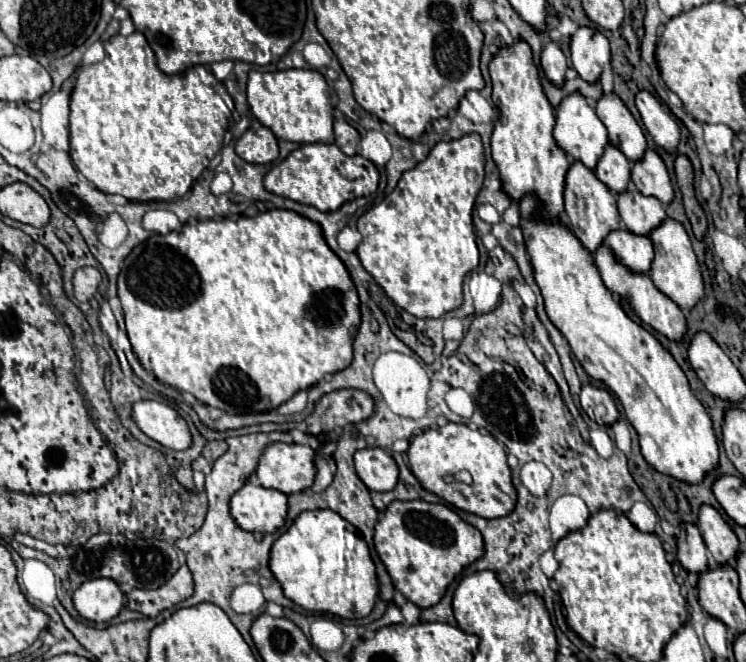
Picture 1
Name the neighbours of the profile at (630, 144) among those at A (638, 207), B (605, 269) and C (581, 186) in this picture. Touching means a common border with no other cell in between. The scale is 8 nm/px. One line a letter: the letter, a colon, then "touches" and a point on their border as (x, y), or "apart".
A: apart
B: apart
C: apart

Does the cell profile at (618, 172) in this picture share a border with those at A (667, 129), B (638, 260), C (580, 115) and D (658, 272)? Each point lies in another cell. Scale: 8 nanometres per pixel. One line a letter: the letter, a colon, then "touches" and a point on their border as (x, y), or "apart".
A: apart
B: apart
C: touches (600, 157)
D: apart

